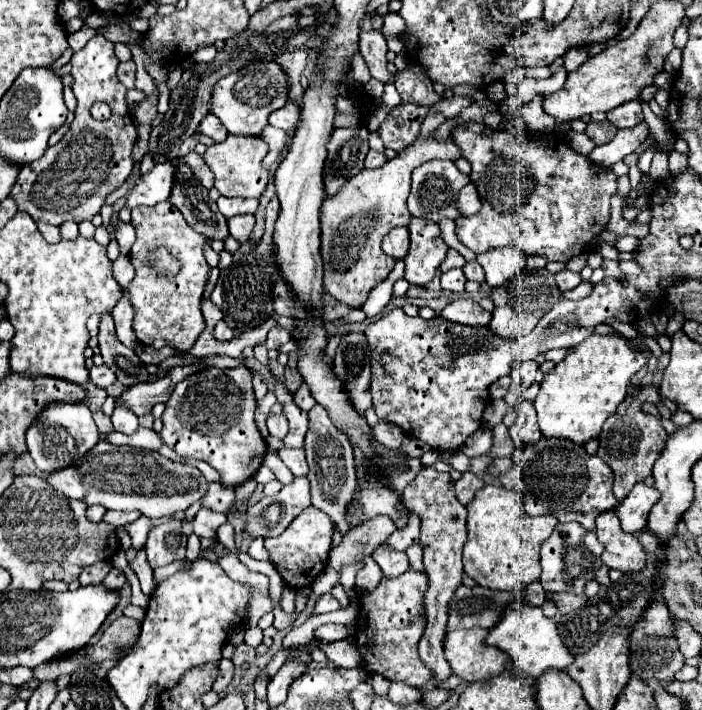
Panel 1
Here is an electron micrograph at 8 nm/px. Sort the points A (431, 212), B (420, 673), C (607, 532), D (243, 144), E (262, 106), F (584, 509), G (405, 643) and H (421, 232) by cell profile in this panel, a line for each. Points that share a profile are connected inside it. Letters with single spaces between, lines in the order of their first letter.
A
B G
C
D
E
F
H

